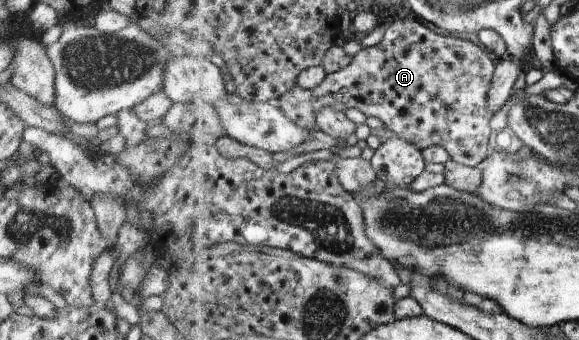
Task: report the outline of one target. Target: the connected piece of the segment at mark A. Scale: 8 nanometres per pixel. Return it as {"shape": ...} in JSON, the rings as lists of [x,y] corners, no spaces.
{"shape":[[[401,19],[393,21],[393,23],[387,26],[385,37],[383,37],[383,41],[379,45],[363,48],[354,55],[350,65],[333,74],[327,74],[325,80],[318,87],[309,91],[309,97],[311,97],[309,111],[319,111],[321,107],[333,107],[333,109],[343,112],[345,109],[356,108],[364,113],[366,118],[378,118],[397,136],[402,136],[407,141],[411,141],[411,143],[417,145],[422,151],[430,146],[439,145],[449,151],[449,155],[451,155],[452,160],[455,162],[465,166],[476,167],[476,165],[479,165],[491,153],[489,137],[491,137],[491,133],[494,131],[494,129],[491,129],[491,119],[494,119],[495,114],[489,111],[489,89],[491,89],[491,79],[493,79],[493,75],[495,74],[496,65],[497,62],[491,59],[491,55],[487,53],[486,49],[475,45],[473,41],[463,41],[463,39],[458,39],[456,36],[452,37],[451,35],[445,37],[441,33],[431,31],[429,27],[425,27],[417,19]]]}

